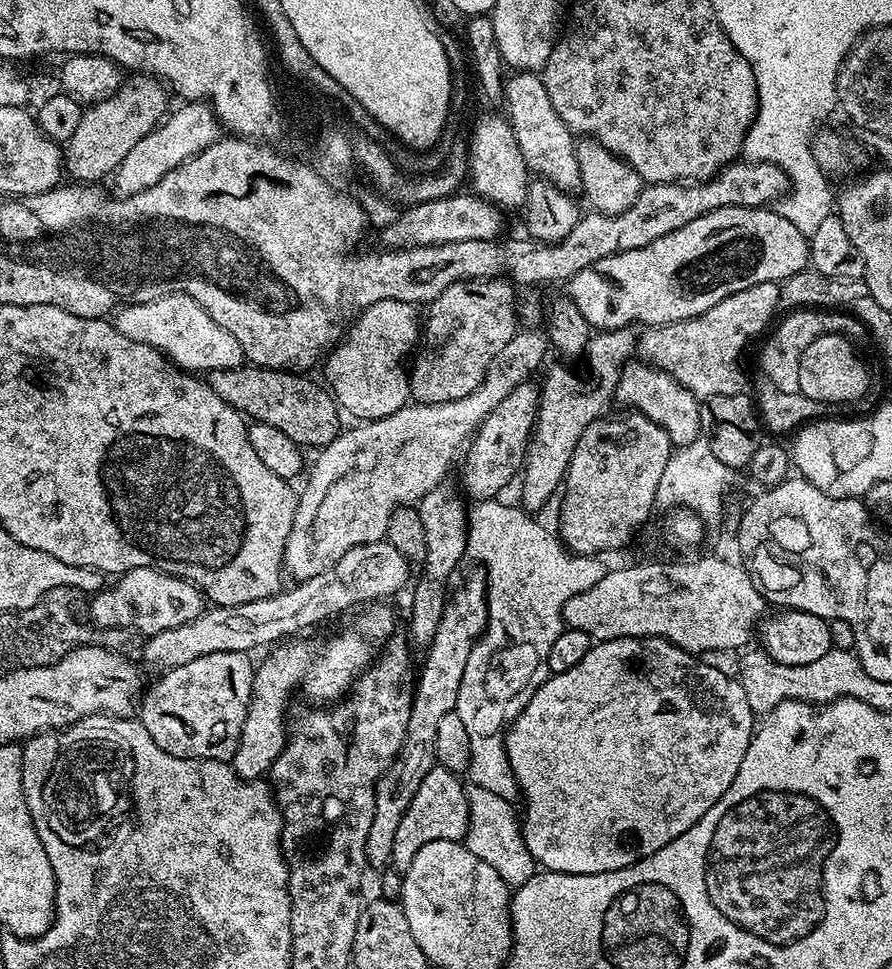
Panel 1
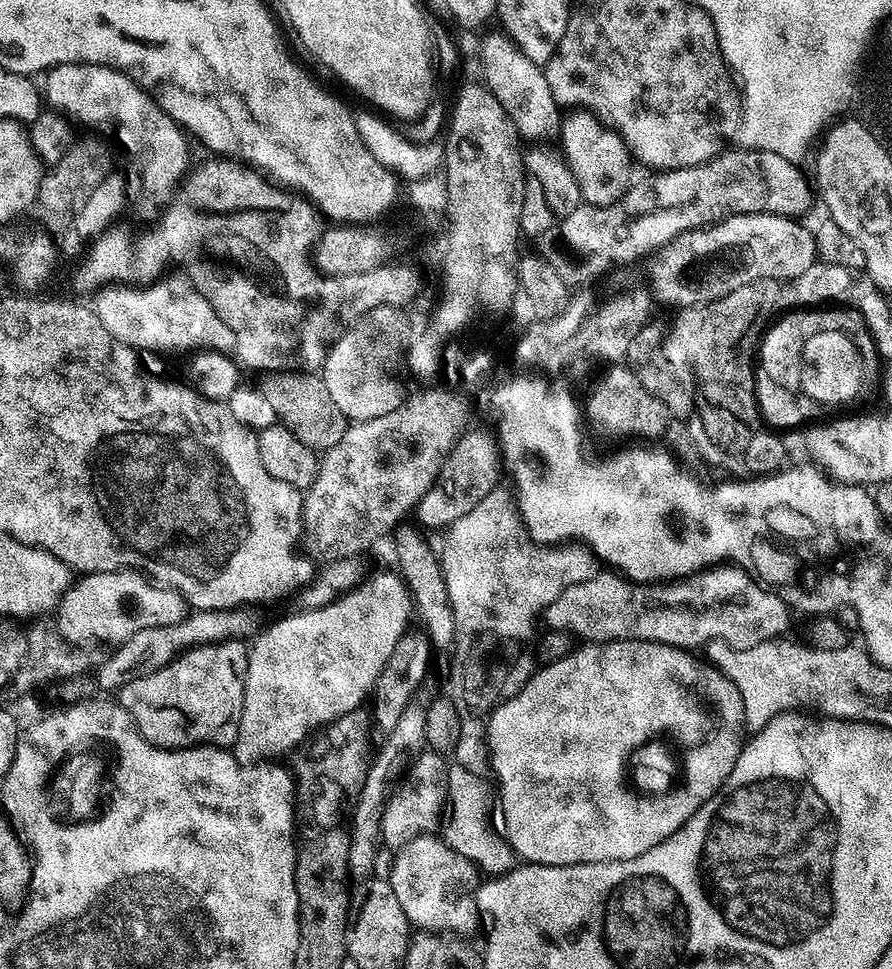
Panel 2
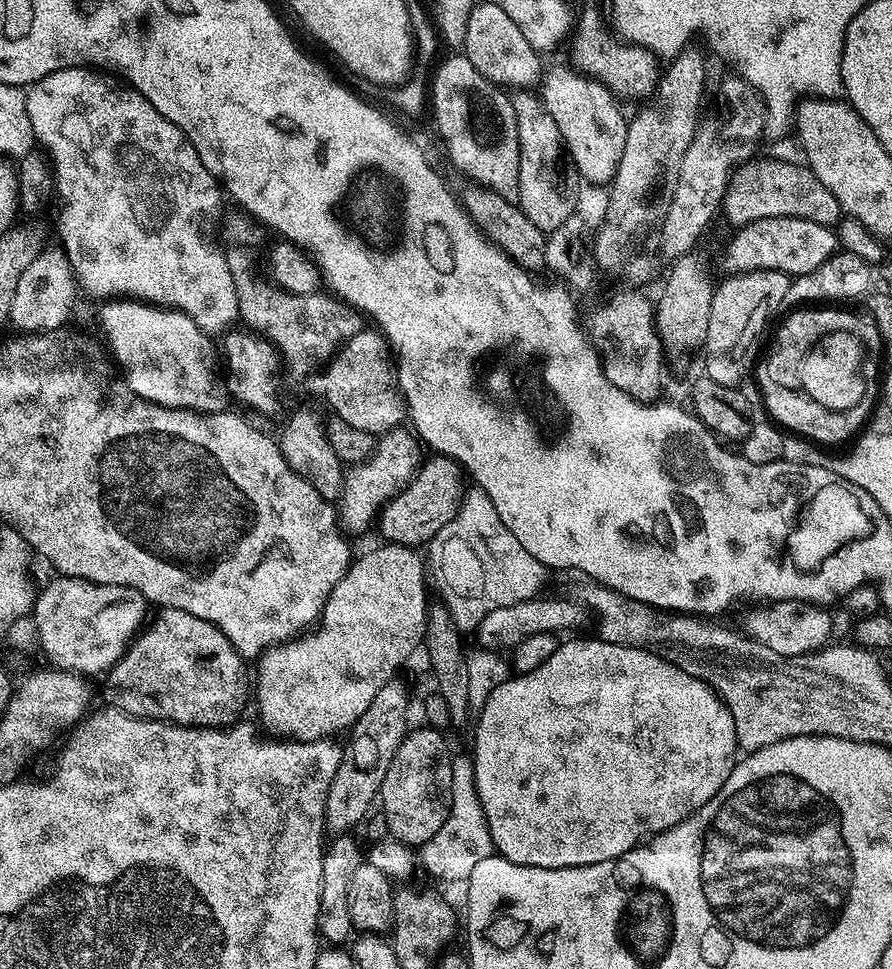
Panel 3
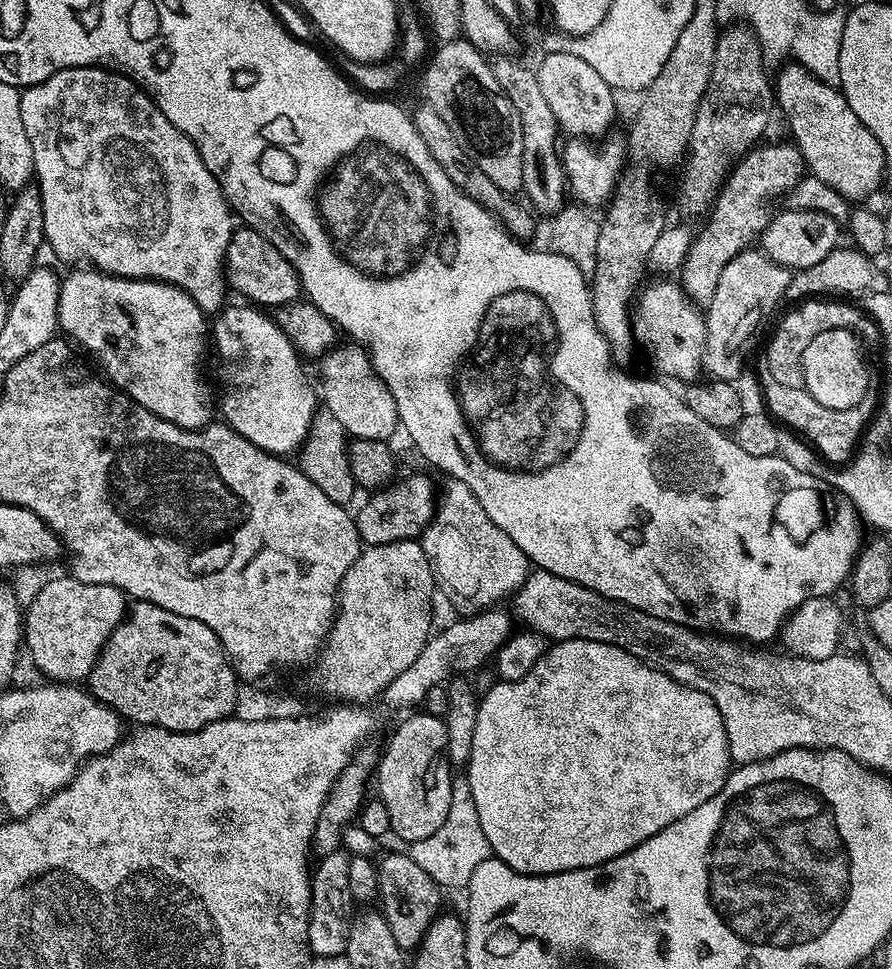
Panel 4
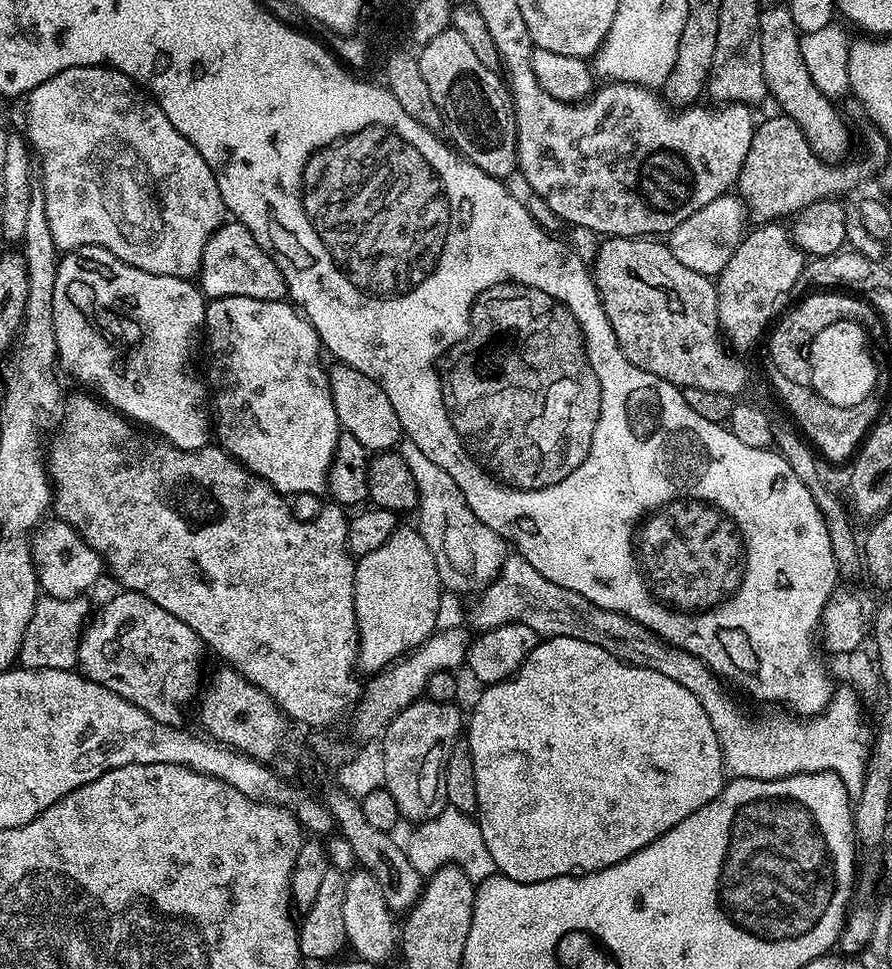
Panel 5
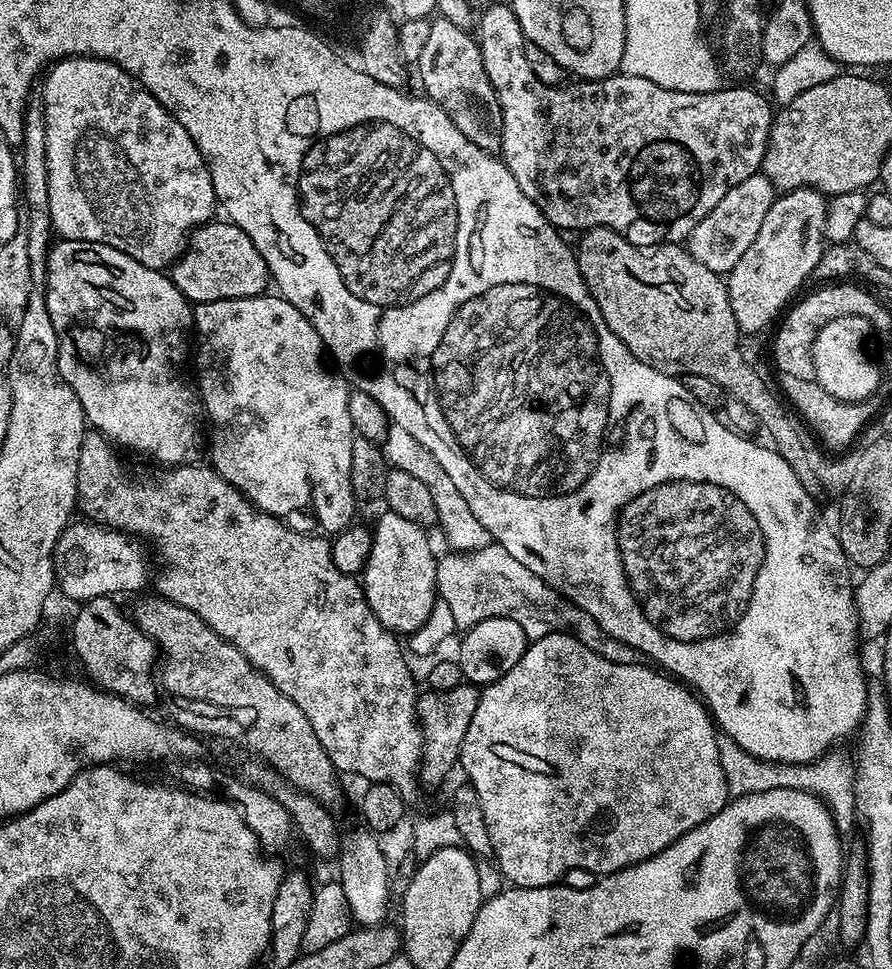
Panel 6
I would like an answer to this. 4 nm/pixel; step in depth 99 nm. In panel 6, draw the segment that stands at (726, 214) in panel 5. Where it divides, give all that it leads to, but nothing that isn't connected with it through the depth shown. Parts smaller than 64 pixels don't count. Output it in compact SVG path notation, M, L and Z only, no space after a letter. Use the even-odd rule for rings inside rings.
M762 172L744 179L728 190L717 206L691 231L686 241L688 252L708 270L714 270L720 275L731 272L758 236L775 197L775 188Z

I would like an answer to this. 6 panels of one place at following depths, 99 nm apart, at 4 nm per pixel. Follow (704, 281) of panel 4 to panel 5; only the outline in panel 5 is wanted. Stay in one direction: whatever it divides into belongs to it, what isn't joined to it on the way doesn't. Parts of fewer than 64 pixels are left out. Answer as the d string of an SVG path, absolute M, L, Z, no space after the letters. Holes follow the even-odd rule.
M783 114L775 115L757 123L754 142L750 144L750 154L746 154L738 181L739 195L757 225L784 218L780 216L791 217L819 200L843 197L843 192L858 187L867 178L868 172L860 164L829 163L802 134L798 122Z

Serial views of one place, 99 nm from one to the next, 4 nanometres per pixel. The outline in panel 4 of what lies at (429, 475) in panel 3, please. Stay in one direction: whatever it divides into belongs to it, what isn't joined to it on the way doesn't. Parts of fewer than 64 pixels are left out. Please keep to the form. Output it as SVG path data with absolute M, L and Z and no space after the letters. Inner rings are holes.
M408 476L404 481L402 480L393 483L387 490L373 491L369 495L372 497L360 509L355 509L356 529L365 545L375 546L398 542L399 540L414 540L423 537L424 529L432 523L438 511L438 488L432 485L432 480L428 476Z

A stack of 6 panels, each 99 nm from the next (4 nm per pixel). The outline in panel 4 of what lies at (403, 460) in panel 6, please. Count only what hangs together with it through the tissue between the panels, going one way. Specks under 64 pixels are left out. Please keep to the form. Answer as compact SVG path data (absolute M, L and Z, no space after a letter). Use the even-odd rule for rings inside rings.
M447 481L438 500L438 511L424 529L422 543L432 567L439 595L444 595L460 614L475 614L491 609L499 600L515 594L528 577L527 554L482 510L482 502L474 498L466 482Z

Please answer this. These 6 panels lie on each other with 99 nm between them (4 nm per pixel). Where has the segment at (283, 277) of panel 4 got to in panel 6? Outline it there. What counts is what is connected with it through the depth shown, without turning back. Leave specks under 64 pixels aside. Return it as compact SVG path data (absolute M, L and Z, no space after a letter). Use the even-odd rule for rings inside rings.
M216 218L207 224L201 224L189 235L188 247L172 265L170 275L177 290L193 305L263 296L270 288L268 267L262 254L258 254L258 246L254 246L250 237L234 222L224 218Z

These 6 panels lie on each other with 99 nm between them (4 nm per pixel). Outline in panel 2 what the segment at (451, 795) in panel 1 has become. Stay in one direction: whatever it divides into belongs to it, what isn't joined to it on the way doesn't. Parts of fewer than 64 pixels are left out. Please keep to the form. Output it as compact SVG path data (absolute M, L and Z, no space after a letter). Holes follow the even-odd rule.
M431 750L421 751L420 755L408 765L398 787L389 795L388 802L384 805L380 839L387 847L399 850L406 842L435 833L441 827L448 803L449 765L449 761L441 753Z

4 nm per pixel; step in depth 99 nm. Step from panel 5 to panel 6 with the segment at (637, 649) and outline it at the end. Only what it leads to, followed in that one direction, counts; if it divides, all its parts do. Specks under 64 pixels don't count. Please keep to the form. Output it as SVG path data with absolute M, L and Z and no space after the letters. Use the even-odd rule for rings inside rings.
M489 542L485 548L473 552L449 551L447 555L441 555L436 561L436 591L439 599L450 606L457 629L473 628L486 618L514 618L514 622L518 622L518 626L522 626L528 635L529 641L546 634L564 632L610 662L637 663L638 653L629 644L618 642L613 636L605 636L590 614L565 600L542 578L530 574L522 562L506 554L501 544ZM723 734L717 735L718 758L722 762L722 774L726 774L729 797L735 798L750 793L765 793L766 790L796 789L820 797L831 810L832 821L841 837L853 830L858 822L855 794L855 767L848 757L842 758L834 751L809 764L774 764L746 755L742 748Z

